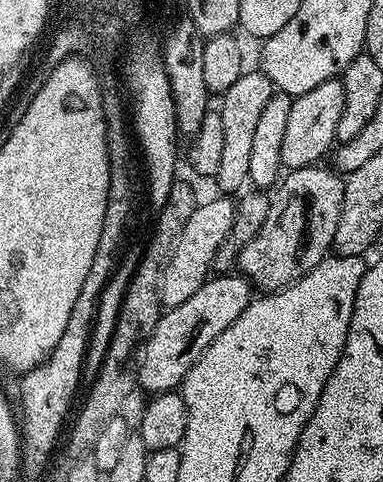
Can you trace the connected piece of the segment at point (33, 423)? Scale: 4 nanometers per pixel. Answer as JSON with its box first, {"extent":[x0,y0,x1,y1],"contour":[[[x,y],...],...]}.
{"extent":[19,106,135,463],"contour":[[[126,106],[113,109],[113,117],[109,117],[109,121],[113,121],[113,133],[109,133],[109,141],[113,141],[113,201],[109,201],[109,217],[105,217],[105,237],[101,237],[101,253],[97,253],[97,261],[93,261],[93,273],[89,273],[89,281],[85,281],[85,293],[81,293],[81,301],[77,301],[77,309],[73,309],[73,321],[69,321],[69,329],[65,329],[61,345],[56,345],[57,353],[51,355],[44,364],[28,369],[22,374],[19,431],[22,435],[23,463],[41,461],[41,453],[51,457],[54,452],[55,439],[83,379],[84,353],[91,347],[89,332],[93,329],[97,300],[100,299],[101,292],[113,273],[113,256],[117,253],[117,244],[121,241],[125,220],[133,209],[133,189],[129,186],[129,152],[132,149],[134,151],[135,141],[131,136]]]}

